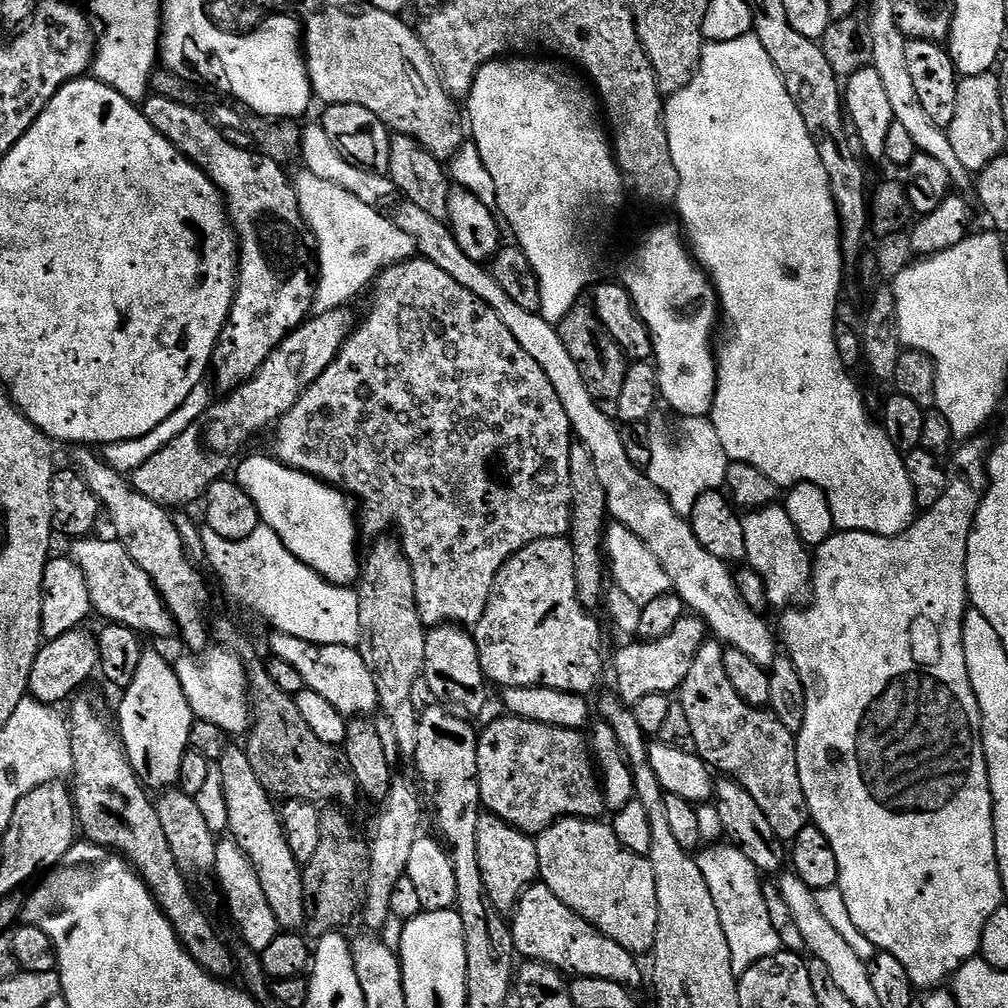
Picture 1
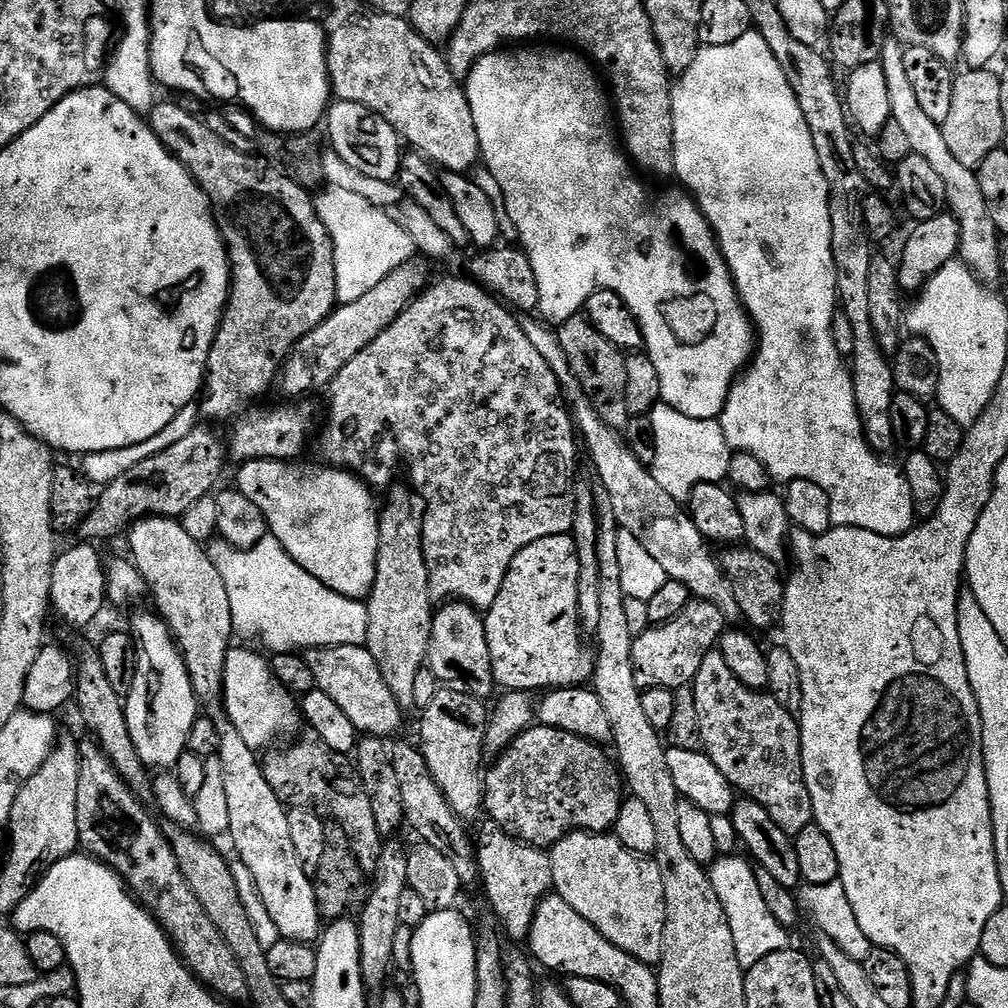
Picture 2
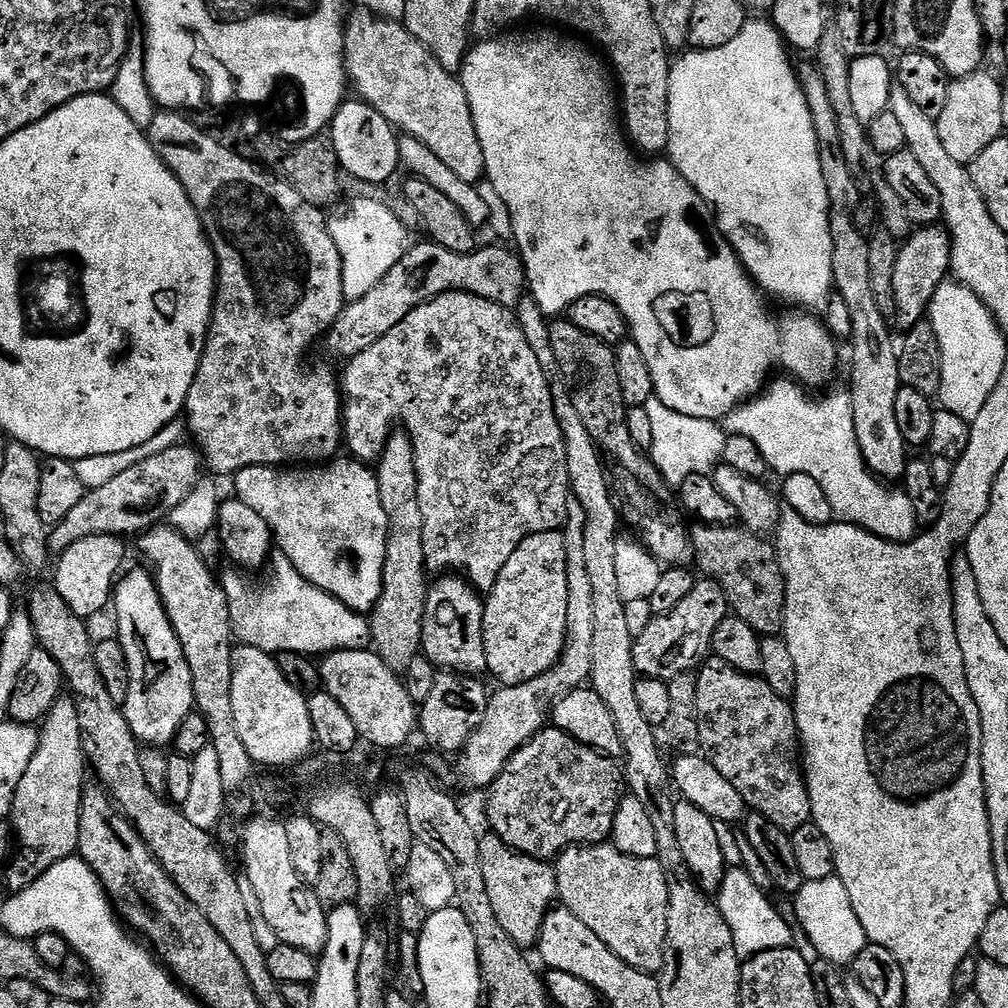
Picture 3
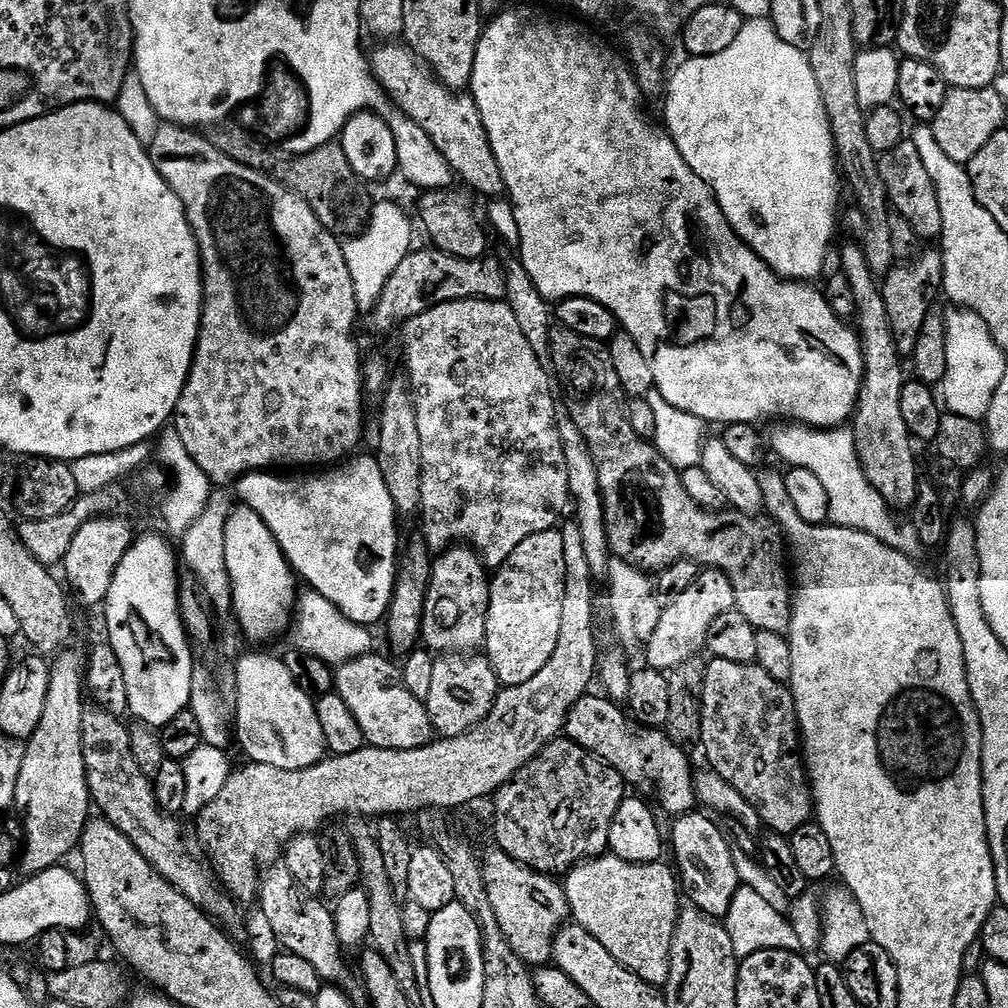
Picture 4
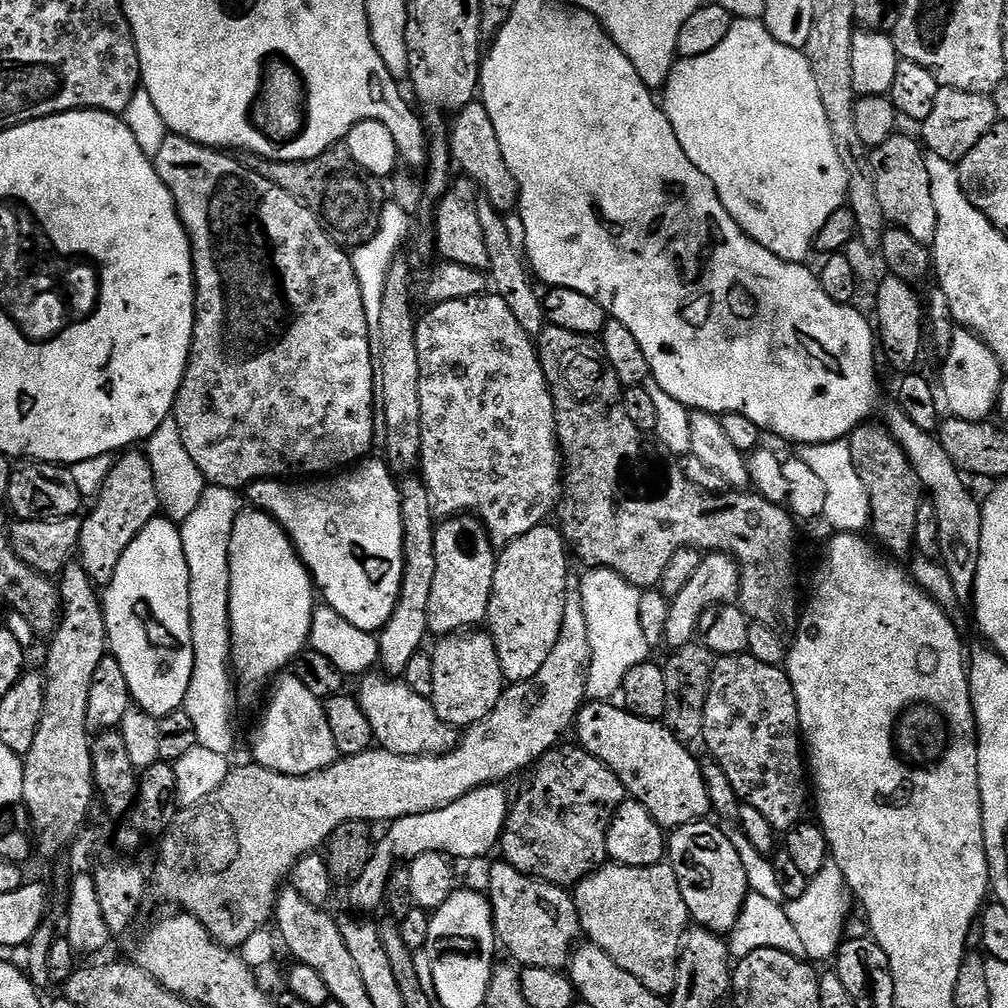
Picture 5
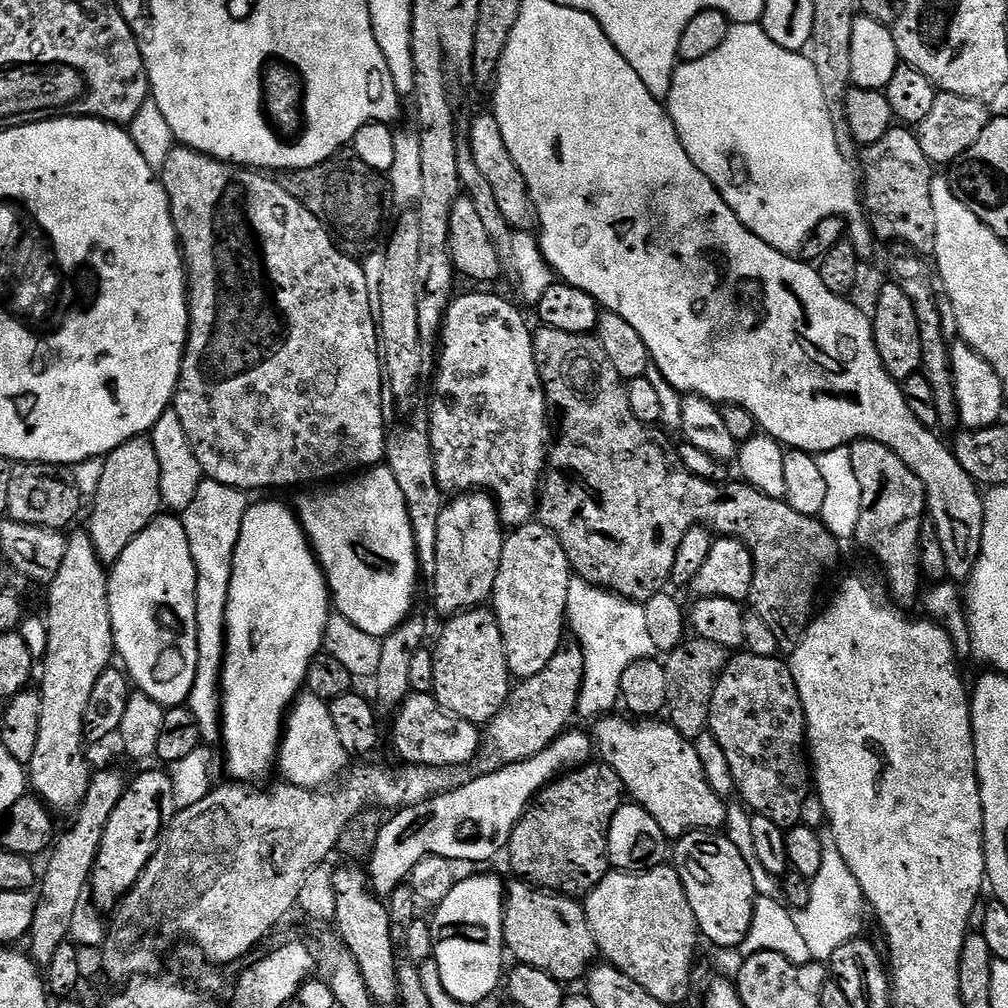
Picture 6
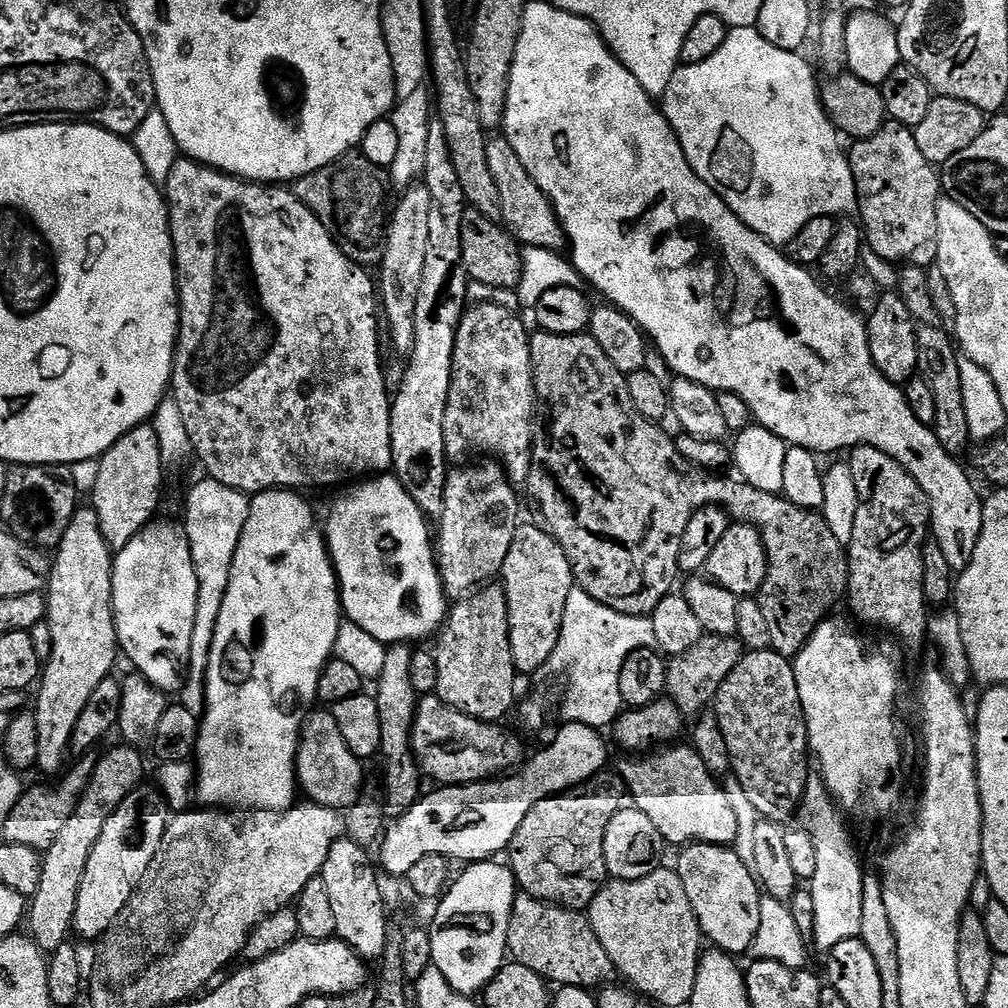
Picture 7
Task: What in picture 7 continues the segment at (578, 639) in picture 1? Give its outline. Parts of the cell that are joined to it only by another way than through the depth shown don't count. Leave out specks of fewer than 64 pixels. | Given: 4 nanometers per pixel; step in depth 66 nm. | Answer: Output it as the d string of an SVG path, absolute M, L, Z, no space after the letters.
M521 523L514 534L514 542L510 542L510 554L506 554L506 562L502 566L499 579L506 596L508 607L508 629L510 630L510 654L514 658L517 673L536 672L547 665L554 654L554 646L560 641L562 630L562 614L566 614L566 598L570 598L570 590L574 586L572 567L558 542L550 538L535 523Z

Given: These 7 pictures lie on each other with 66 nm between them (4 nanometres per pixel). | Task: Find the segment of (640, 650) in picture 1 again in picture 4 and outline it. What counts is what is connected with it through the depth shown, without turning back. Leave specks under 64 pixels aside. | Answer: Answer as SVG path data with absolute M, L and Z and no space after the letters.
M704 568L694 578L694 583L683 594L678 594L674 602L664 605L662 619L654 630L654 638L646 641L648 648L647 667L662 673L673 672L678 666L693 663L696 656L706 648L706 634L718 614L726 614L736 607L734 586L726 574L717 568Z

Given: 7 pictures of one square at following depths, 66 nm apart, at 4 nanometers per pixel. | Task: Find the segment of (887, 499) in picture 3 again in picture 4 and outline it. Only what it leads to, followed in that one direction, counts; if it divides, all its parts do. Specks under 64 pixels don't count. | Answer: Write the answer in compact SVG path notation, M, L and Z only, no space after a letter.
M784 422L781 428L770 432L770 448L777 452L788 468L799 468L811 478L822 481L819 491L830 505L830 520L838 528L863 528L866 534L890 538L891 549L898 550L916 563L921 563L928 549L918 536L911 519L895 520L893 509L866 478L854 446L851 427L810 428L795 422Z

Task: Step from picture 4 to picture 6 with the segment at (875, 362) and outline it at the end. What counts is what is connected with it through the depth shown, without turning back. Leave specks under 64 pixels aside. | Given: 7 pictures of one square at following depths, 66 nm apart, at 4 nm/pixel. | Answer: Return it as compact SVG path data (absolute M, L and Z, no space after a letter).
M857 440L851 449L854 475L862 490L862 514L857 518L855 543L860 543L884 567L893 601L916 600L922 592L918 538L926 519L922 482L909 470L906 462L902 462L902 458L878 442Z

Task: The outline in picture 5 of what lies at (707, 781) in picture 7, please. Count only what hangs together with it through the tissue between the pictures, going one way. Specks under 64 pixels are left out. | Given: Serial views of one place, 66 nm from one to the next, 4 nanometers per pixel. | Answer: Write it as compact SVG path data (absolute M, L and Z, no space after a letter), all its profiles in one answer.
M602 700L585 703L574 725L579 747L614 770L625 793L646 806L661 828L671 830L703 821L713 809L701 772L702 764L692 757L693 749L678 742L676 735L661 721L638 718L627 708L614 705Z

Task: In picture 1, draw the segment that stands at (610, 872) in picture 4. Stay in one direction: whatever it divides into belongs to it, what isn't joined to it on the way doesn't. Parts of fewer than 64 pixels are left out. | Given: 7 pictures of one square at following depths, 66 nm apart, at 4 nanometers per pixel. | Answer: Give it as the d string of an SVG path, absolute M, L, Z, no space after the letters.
M567 816L550 825L535 837L538 850L539 879L574 914L578 914L590 926L597 928L606 938L618 942L633 954L651 953L658 934L658 886L654 882L654 870L647 856L639 856L622 846L614 834L611 823L603 819L583 820L580 816Z

